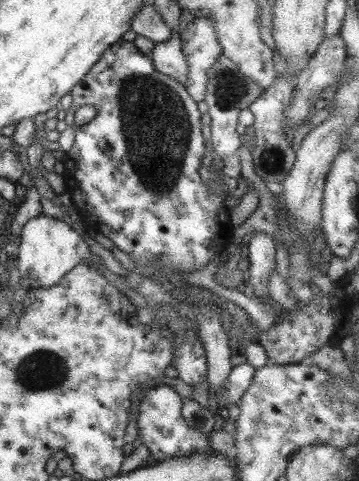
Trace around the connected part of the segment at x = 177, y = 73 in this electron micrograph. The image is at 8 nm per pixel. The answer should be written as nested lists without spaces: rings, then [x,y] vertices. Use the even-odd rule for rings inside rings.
[[[171,33],[167,41],[154,43],[149,52],[152,68],[185,86],[187,83],[187,62],[181,52],[181,41],[178,33]]]

